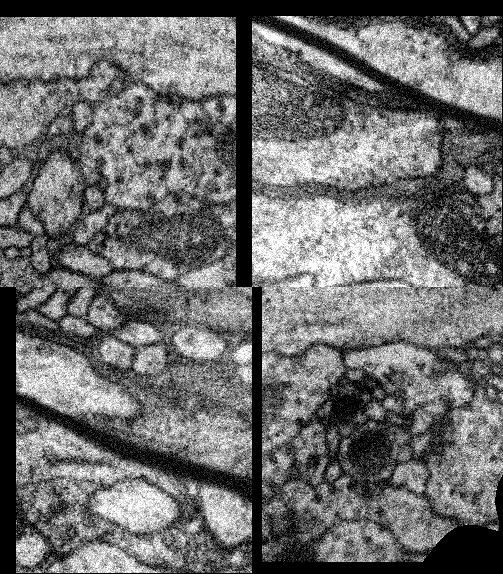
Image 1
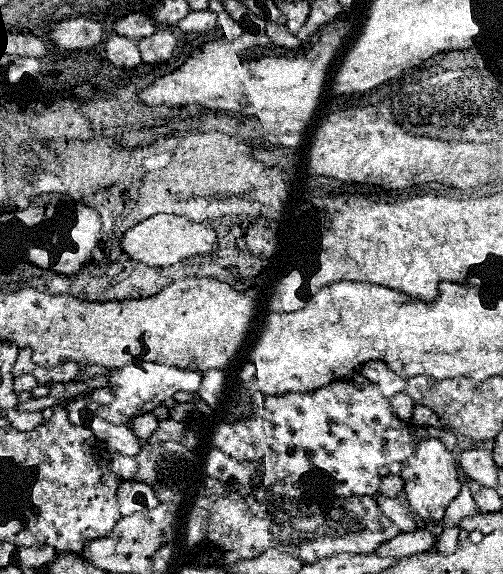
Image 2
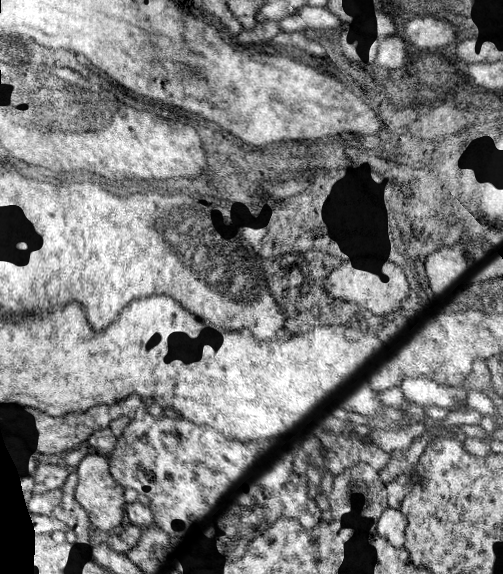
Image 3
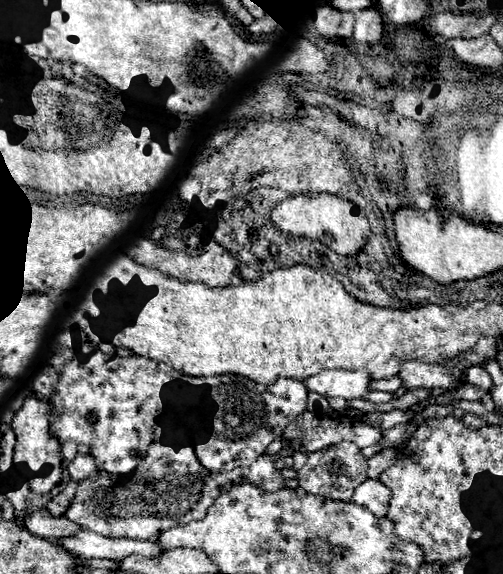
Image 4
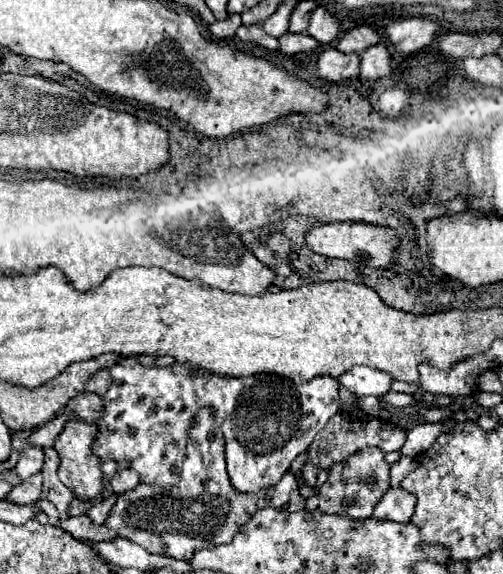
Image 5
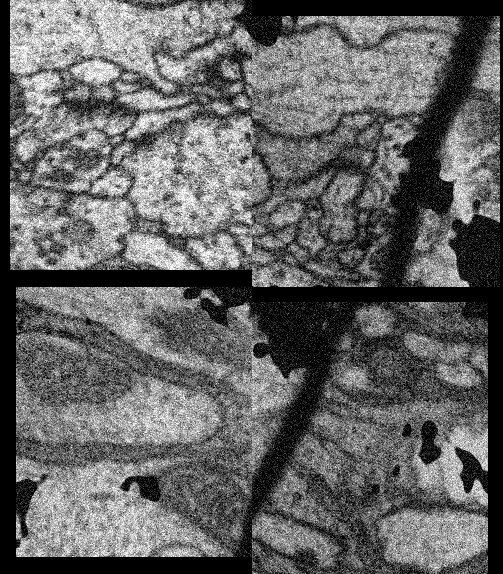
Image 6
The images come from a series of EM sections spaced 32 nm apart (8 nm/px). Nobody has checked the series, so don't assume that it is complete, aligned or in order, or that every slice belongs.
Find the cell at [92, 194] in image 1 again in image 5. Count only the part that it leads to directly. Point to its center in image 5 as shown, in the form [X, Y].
[126, 480]

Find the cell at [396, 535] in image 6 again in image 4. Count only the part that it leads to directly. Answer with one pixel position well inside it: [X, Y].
[445, 249]

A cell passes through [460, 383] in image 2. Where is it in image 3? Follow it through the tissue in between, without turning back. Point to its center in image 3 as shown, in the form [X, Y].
[48, 435]

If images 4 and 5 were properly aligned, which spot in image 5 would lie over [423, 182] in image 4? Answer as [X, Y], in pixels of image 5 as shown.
[460, 186]

